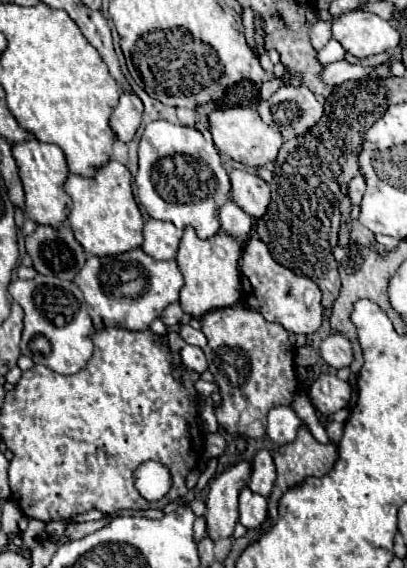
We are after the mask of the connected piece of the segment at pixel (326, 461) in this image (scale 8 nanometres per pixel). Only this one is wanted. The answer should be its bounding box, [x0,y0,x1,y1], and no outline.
[269,425,337,523]

